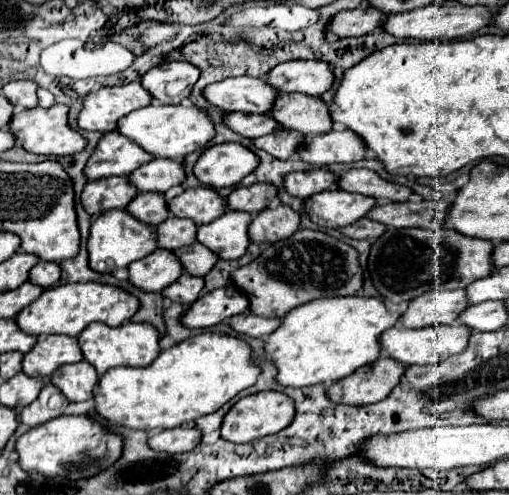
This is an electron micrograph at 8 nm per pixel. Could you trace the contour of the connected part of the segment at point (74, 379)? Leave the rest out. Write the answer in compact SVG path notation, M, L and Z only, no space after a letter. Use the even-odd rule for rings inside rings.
M85 360L75 364L65 364L55 374L51 374L51 384L65 392L69 402L83 402L93 398L95 386L99 384L99 374Z

